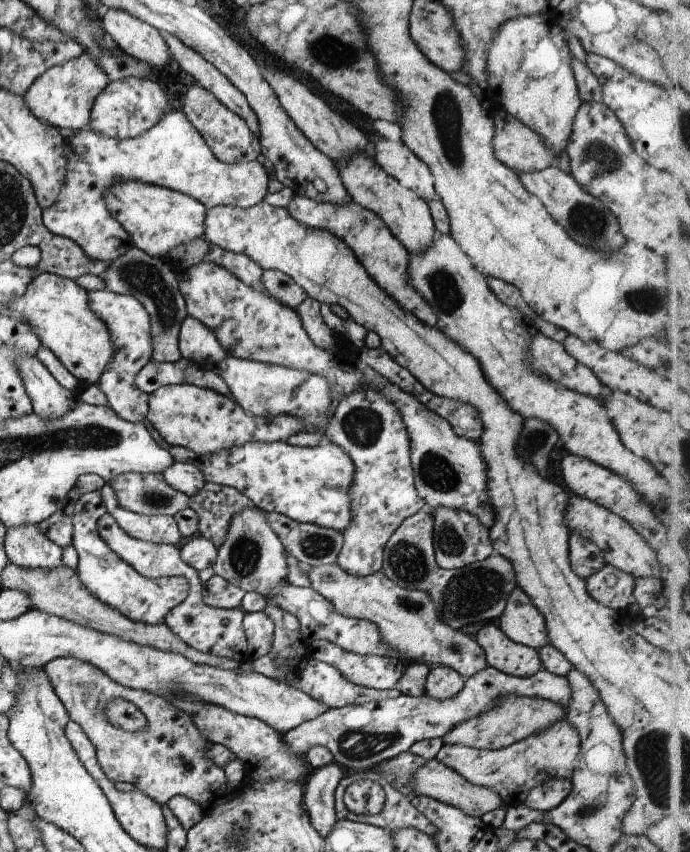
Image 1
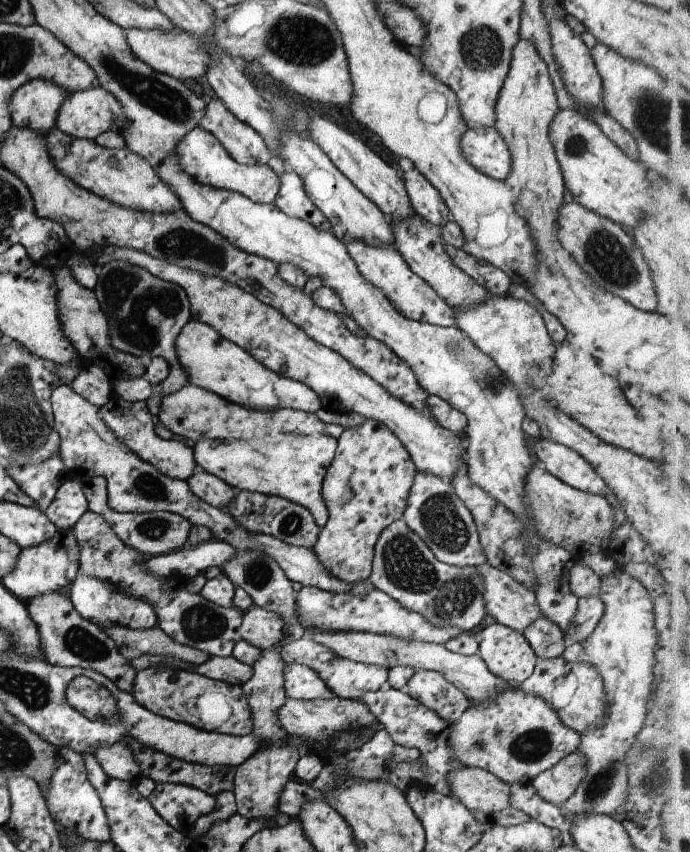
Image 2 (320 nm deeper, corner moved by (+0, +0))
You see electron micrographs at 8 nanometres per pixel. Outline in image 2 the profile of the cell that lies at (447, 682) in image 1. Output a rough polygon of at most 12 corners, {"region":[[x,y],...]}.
{"region":[[419,670],[403,692],[455,723],[465,696],[438,671]]}

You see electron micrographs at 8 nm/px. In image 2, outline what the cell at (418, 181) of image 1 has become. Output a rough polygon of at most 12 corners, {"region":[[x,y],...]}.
{"region":[[417,172],[401,180],[412,211],[441,227],[449,213],[435,188]]}

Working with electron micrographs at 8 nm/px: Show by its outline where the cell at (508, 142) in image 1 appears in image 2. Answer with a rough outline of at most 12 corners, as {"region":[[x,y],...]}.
{"region":[[494,127],[467,129],[461,156],[504,181],[511,154]]}

